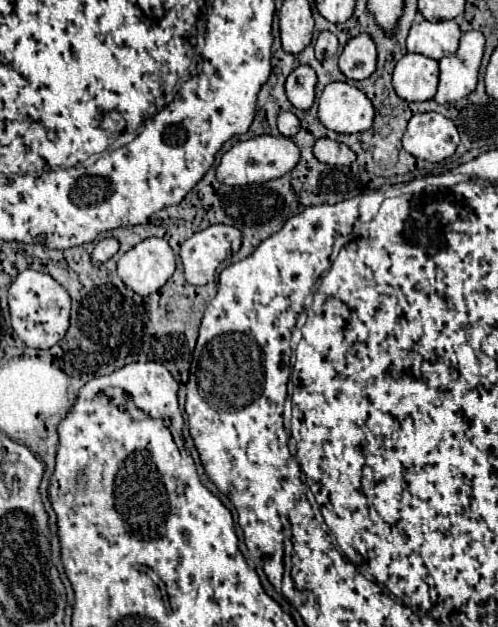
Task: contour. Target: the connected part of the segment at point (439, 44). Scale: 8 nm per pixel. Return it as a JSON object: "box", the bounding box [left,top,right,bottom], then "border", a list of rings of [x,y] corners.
{"box":[408,21,460,61],"border":[[[454,21],[414,23],[408,33],[408,51],[440,61],[442,57],[456,53],[460,35],[460,27]]]}

